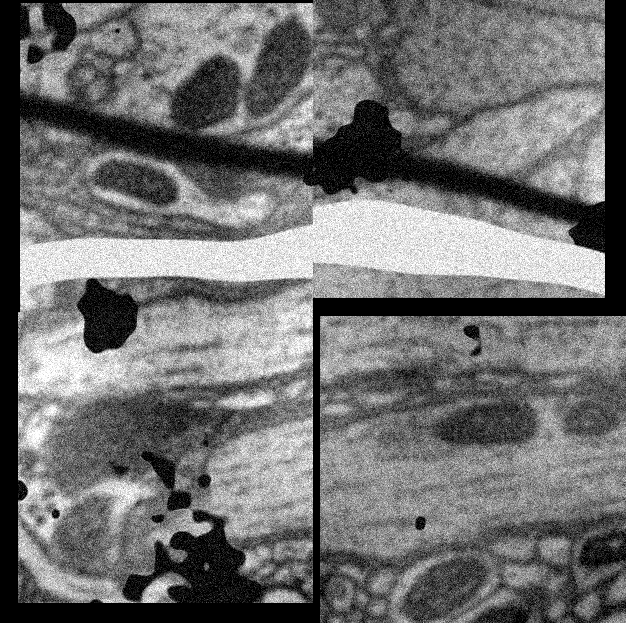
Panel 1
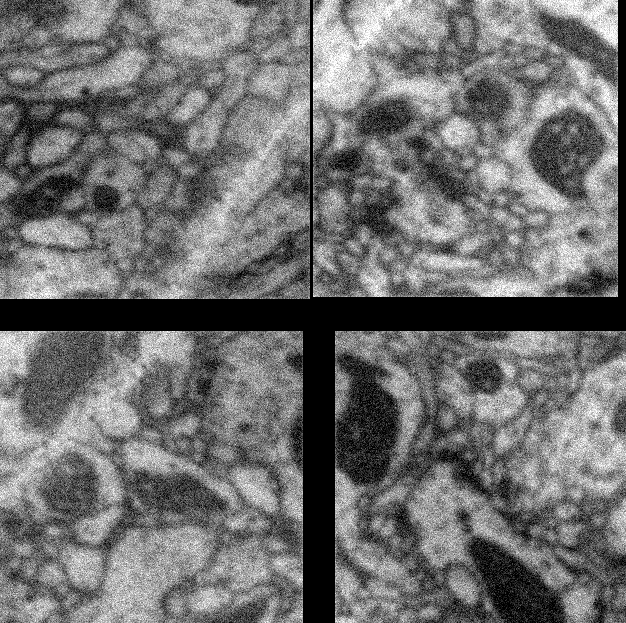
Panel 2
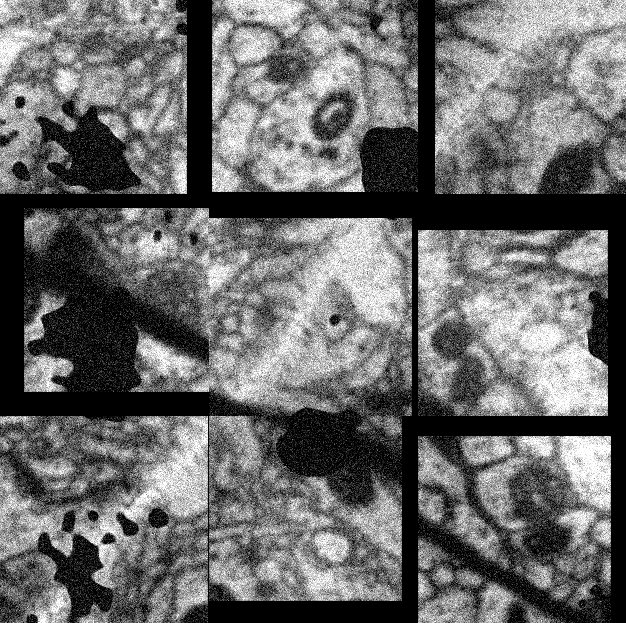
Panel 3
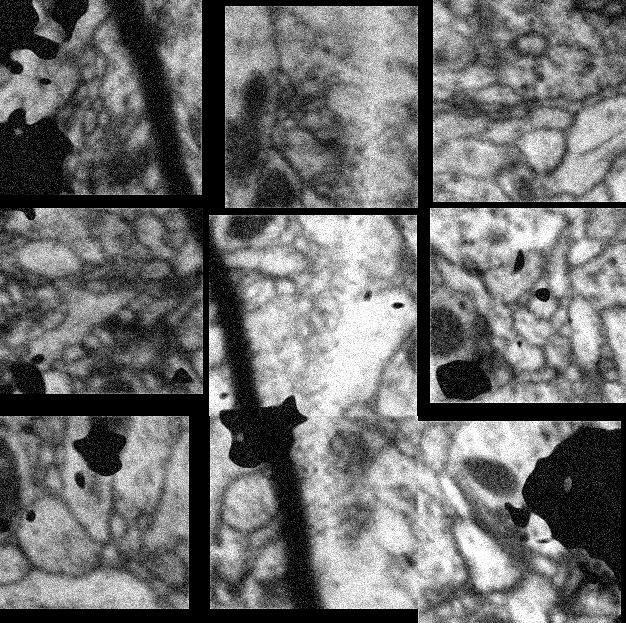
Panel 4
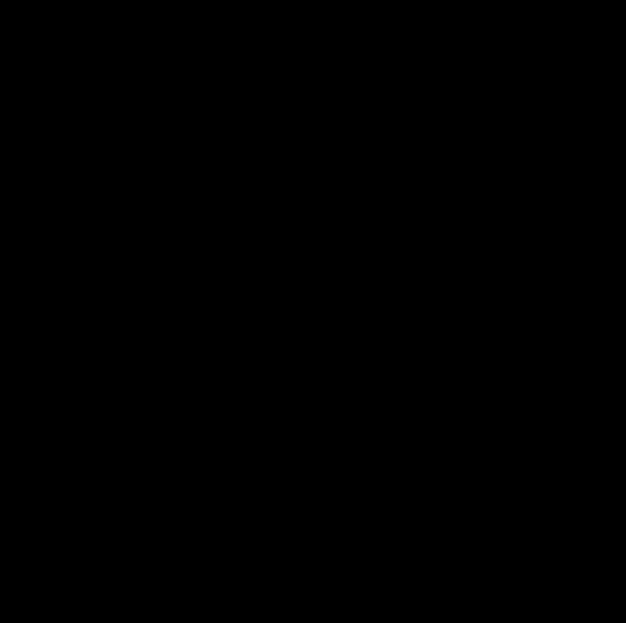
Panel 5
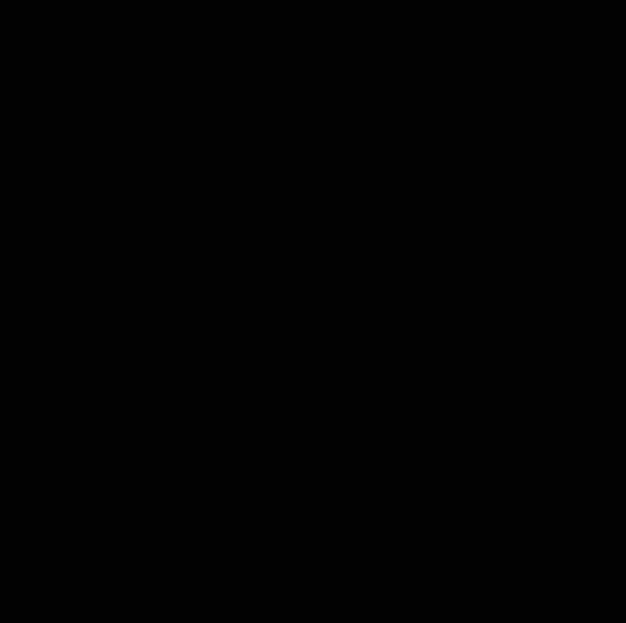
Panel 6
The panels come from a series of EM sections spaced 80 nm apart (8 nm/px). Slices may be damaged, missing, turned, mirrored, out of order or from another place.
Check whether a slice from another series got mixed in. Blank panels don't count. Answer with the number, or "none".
1

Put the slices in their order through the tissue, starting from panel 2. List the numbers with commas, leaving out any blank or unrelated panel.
2, 4, 3

